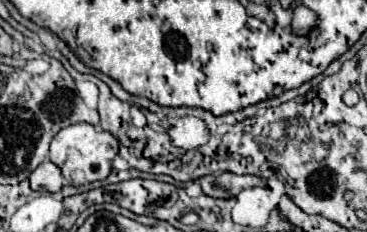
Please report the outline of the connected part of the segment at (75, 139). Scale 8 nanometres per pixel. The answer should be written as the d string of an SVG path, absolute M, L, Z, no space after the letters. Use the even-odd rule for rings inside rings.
M83 122L83 124L67 126L65 130L59 130L55 134L55 138L51 142L49 158L51 158L51 162L55 162L63 170L67 184L83 186L83 184L91 184L95 180L107 178L107 174L111 172L111 162L113 162L117 150L119 150L119 144L117 144L117 138L113 138L113 134Z

